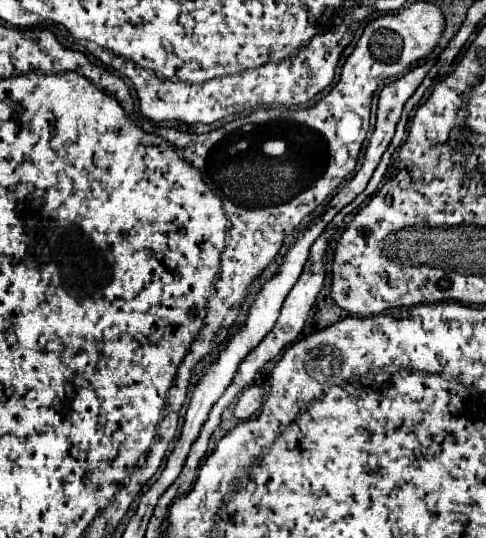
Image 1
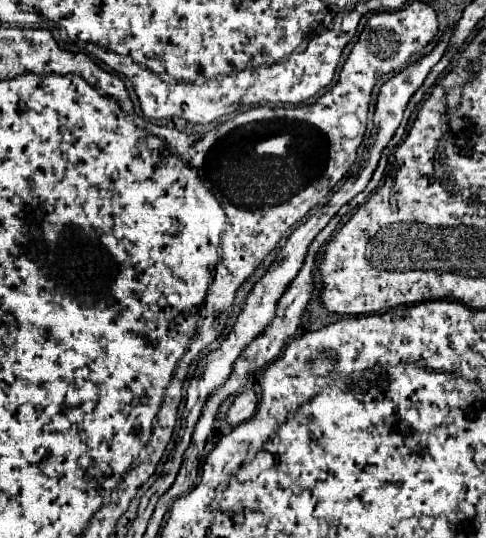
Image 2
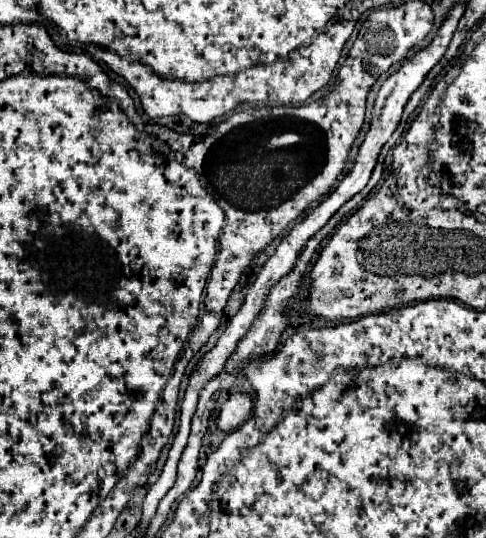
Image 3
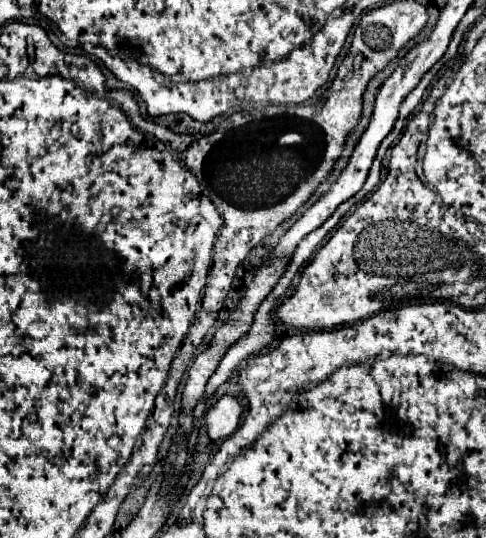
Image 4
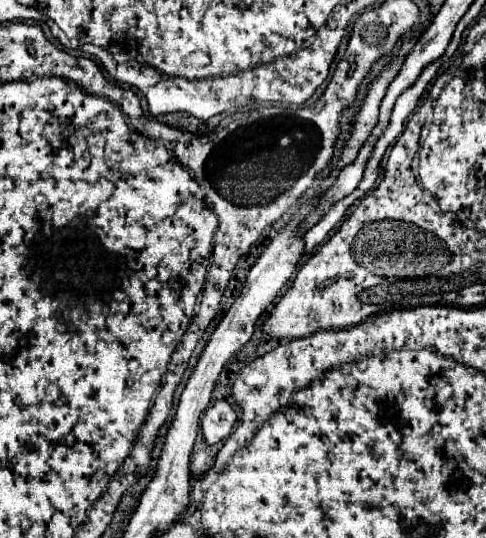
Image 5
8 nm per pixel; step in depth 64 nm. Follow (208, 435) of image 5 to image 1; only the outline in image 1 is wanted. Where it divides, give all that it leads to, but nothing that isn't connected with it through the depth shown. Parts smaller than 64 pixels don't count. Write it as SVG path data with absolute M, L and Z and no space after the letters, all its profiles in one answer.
M248 386L246 390L242 390L242 394L234 406L234 418L238 418L238 420L252 418L262 406L262 396L264 396L264 390L260 386Z

